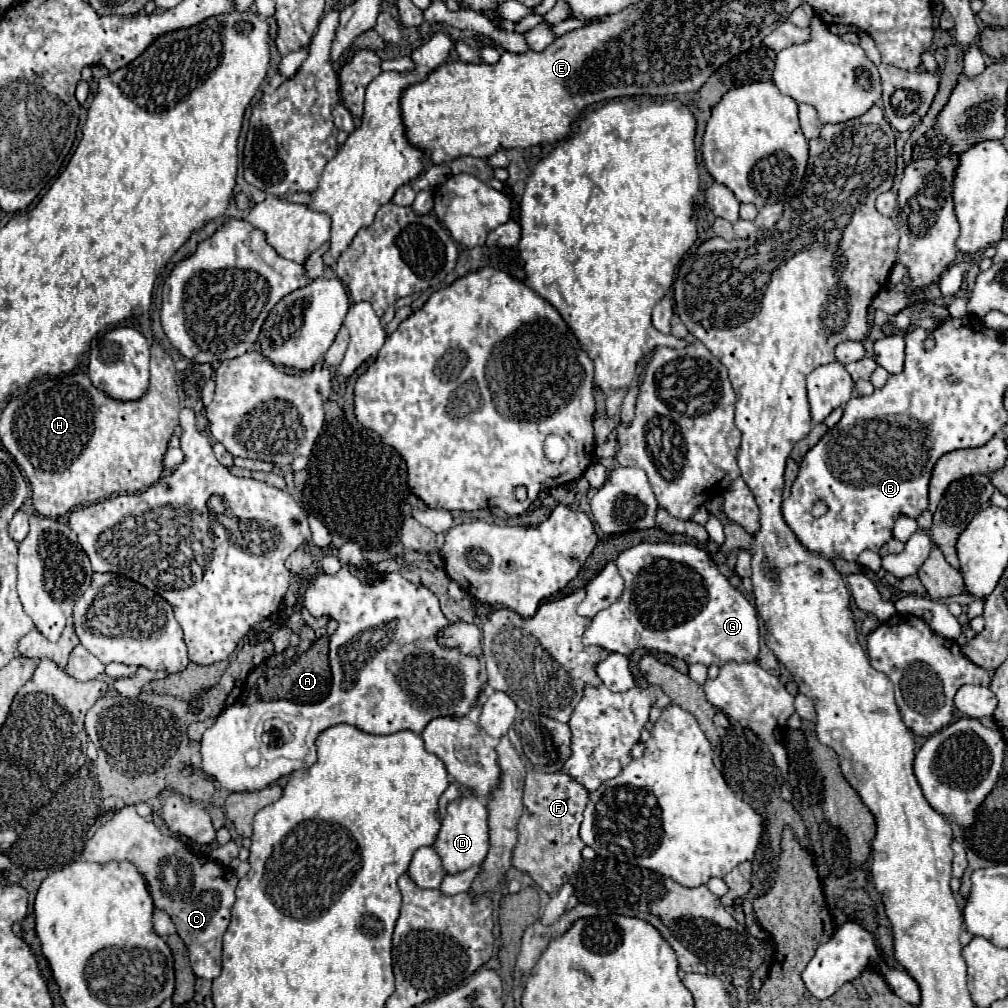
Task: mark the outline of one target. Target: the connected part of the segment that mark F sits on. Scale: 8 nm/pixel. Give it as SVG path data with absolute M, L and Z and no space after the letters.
M528 771L526 775L526 787L524 787L524 813L518 821L518 843L512 855L512 865L522 871L528 873L534 883L546 893L552 895L560 889L560 885L564 885L566 877L570 877L576 869L580 869L582 865L582 849L584 843L578 835L580 823L582 823L582 811L588 803L588 793L586 789L576 783L572 777L564 775L564 773L536 773L536 771Z

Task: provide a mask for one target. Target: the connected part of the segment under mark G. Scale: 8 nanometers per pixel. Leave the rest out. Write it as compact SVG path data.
M640 543L626 549L616 559L624 579L622 597L608 609L600 611L584 633L588 645L600 645L606 651L632 655L636 649L660 651L684 659L688 665L704 663L722 667L728 661L748 663L758 657L758 617L750 601L734 589L728 579L712 565L708 553L696 545L674 543Z

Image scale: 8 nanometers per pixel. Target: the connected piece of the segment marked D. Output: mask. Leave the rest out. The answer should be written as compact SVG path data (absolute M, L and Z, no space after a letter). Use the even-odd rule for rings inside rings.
M466 795L448 805L448 815L442 819L442 827L434 841L434 849L448 875L462 873L474 865L480 865L488 853L488 811L480 797Z

